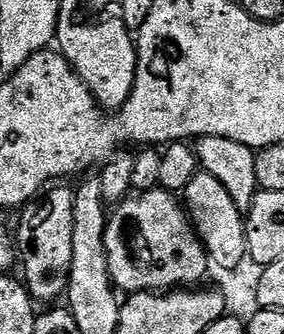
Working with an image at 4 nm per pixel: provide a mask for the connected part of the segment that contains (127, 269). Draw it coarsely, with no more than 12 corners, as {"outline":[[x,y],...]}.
{"outline":[[169,190],[113,207],[108,272],[127,295],[194,288],[206,247]]}

